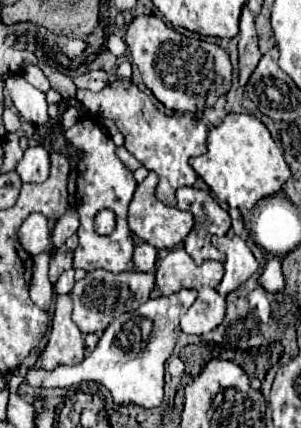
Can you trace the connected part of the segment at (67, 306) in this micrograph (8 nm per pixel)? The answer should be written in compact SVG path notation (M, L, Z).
M70 294L58 296L48 344L40 354L36 368L54 370L56 366L62 366L62 364L74 366L84 360L84 336L80 328L72 322L70 314L72 314Z

